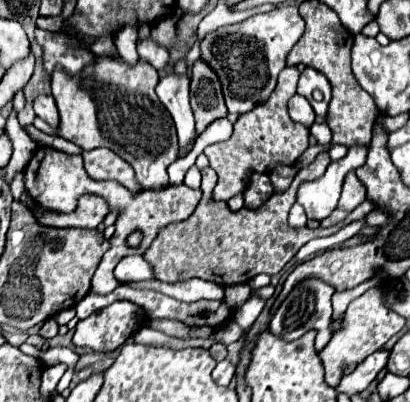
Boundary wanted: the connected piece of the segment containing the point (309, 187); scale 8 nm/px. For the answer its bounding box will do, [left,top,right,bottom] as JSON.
[296,146,366,220]

